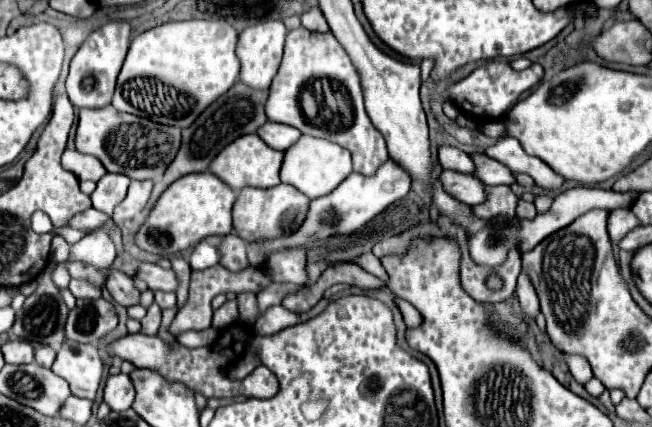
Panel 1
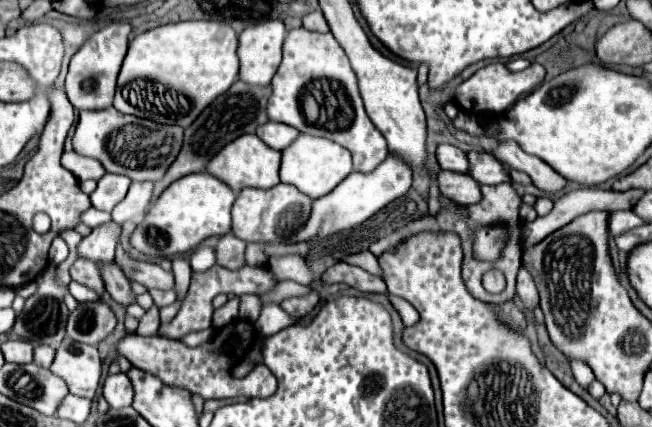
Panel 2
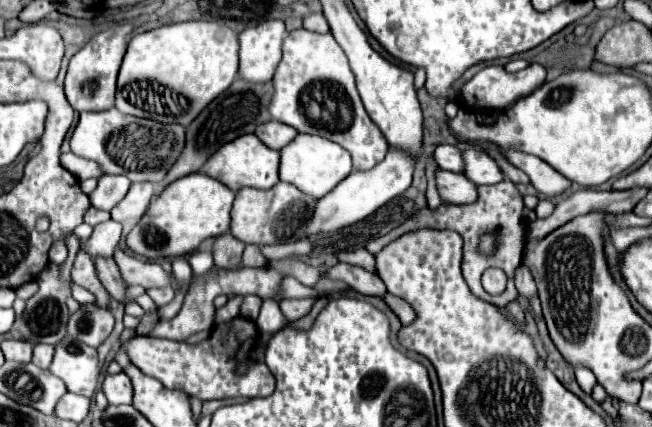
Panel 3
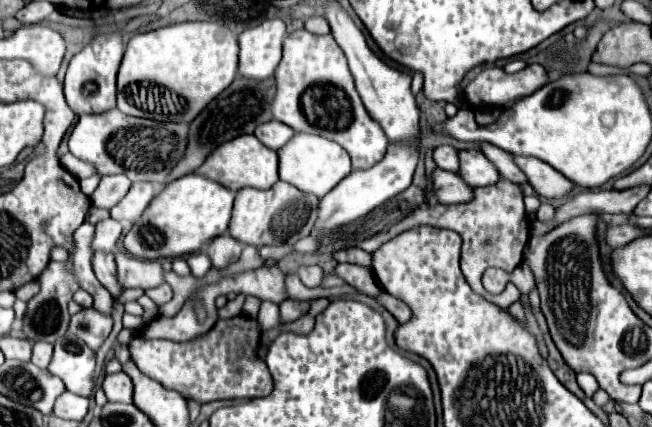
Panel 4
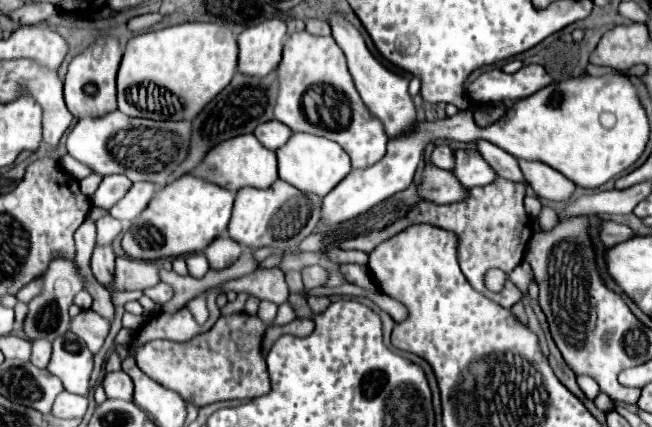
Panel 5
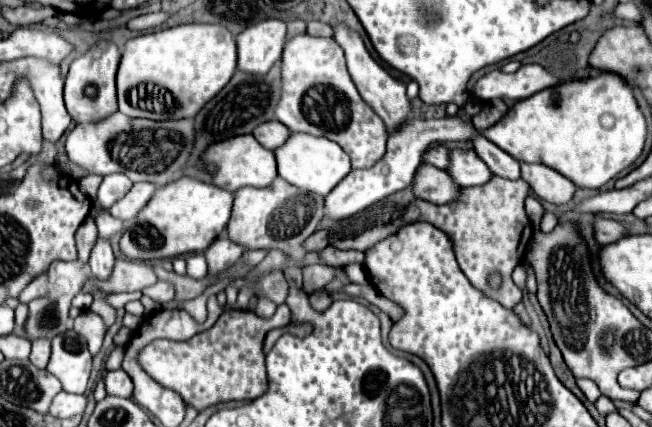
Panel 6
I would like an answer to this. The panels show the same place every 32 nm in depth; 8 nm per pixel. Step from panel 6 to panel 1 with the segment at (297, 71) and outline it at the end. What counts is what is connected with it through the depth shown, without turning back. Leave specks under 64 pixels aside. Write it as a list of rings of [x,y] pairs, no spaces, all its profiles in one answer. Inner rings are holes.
[[[306,28],[288,32],[284,58],[266,100],[266,116],[272,122],[294,126],[302,134],[326,138],[348,148],[358,174],[372,176],[388,160],[386,142],[364,110],[360,76],[332,32],[320,34]]]

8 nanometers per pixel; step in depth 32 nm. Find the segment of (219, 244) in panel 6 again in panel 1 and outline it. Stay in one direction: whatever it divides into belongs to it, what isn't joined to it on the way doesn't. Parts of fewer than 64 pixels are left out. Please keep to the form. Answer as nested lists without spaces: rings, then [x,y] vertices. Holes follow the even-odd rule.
[[[228,234],[220,242],[220,264],[232,272],[242,272],[250,268],[246,248],[248,244],[242,238],[238,238],[236,234]]]

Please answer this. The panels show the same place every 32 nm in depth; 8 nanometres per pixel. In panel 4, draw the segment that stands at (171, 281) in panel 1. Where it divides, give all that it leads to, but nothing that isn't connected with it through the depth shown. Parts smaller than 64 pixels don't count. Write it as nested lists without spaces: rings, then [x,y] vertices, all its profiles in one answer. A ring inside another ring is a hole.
[[[116,252],[116,264],[118,264],[118,280],[124,288],[156,288],[164,284],[164,270],[158,262],[150,260],[138,260],[130,254]]]

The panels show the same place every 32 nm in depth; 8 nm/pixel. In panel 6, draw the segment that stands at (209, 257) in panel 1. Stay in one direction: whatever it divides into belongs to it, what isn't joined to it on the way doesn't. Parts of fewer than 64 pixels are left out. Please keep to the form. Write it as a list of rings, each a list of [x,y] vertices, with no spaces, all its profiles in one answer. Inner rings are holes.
[[[190,254],[186,258],[186,262],[188,262],[188,276],[190,278],[200,280],[200,278],[204,278],[208,274],[208,264],[204,260],[204,254]]]

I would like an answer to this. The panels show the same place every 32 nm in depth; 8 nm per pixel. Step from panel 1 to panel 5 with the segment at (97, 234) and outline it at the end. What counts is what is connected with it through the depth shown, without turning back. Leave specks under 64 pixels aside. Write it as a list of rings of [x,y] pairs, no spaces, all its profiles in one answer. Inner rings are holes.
[[[106,216],[106,218],[100,218],[98,220],[98,236],[96,236],[96,246],[100,244],[108,244],[112,246],[114,238],[120,234],[122,230],[122,224],[118,220],[114,220],[112,216]]]

